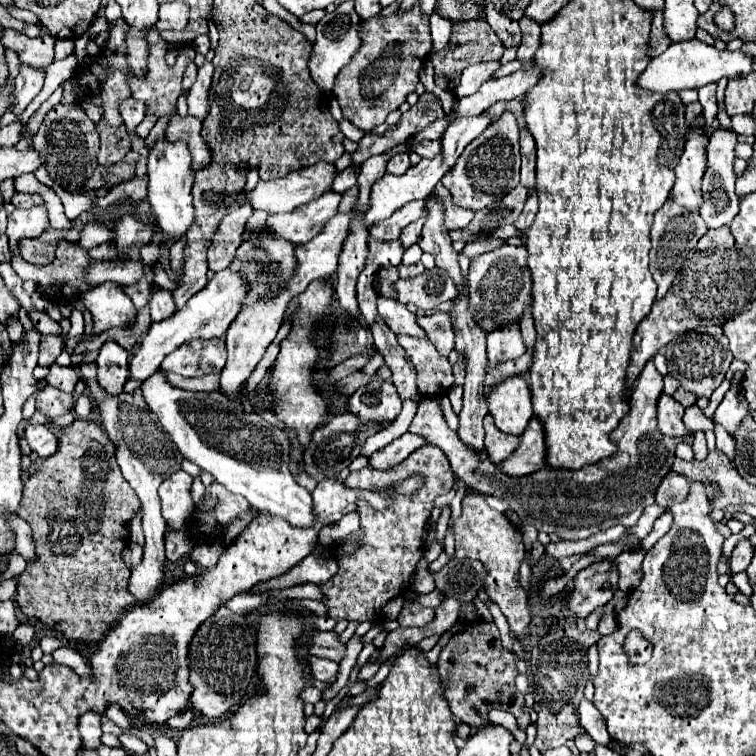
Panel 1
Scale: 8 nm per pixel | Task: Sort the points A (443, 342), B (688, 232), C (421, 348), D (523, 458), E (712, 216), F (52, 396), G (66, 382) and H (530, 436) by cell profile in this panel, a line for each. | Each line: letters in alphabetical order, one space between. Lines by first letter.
A
B
C
D H
E
F
G

